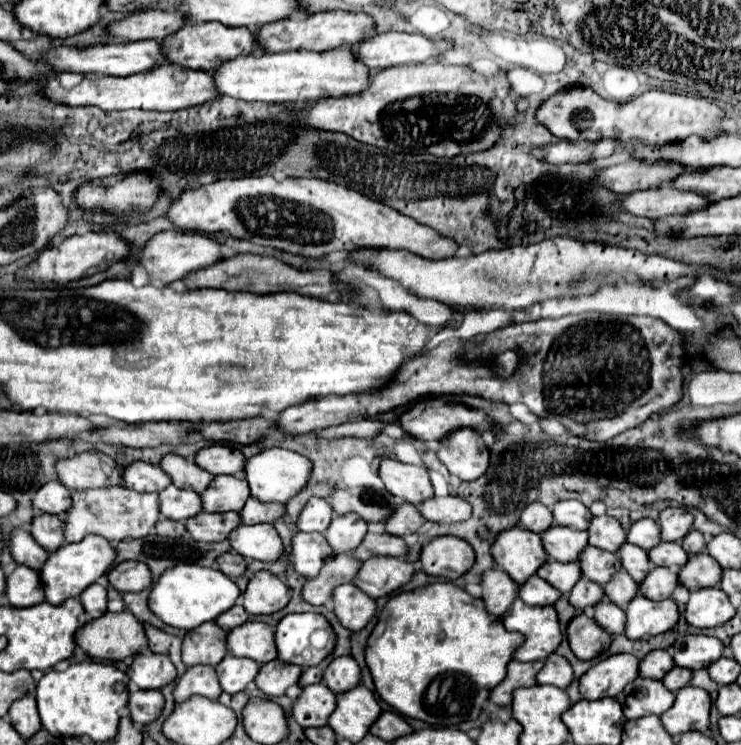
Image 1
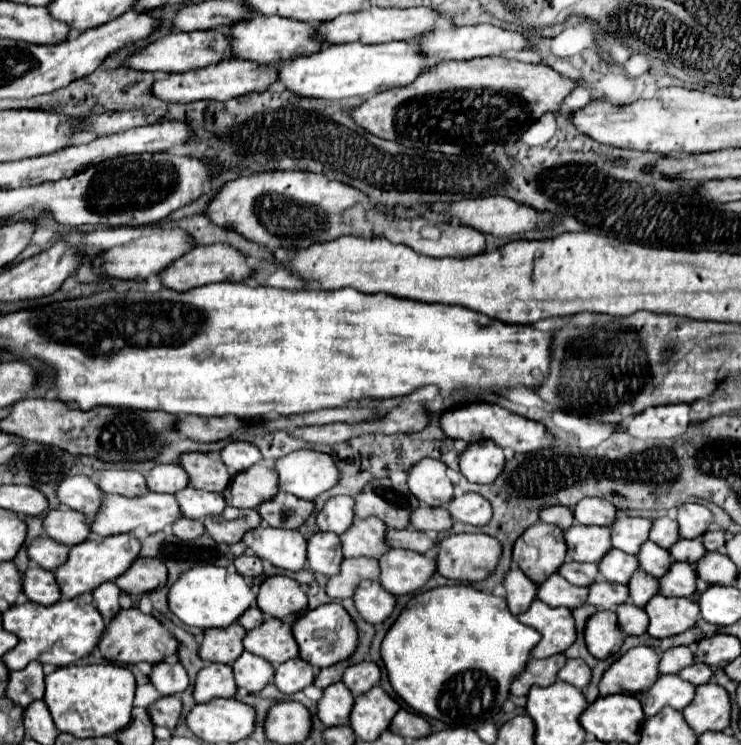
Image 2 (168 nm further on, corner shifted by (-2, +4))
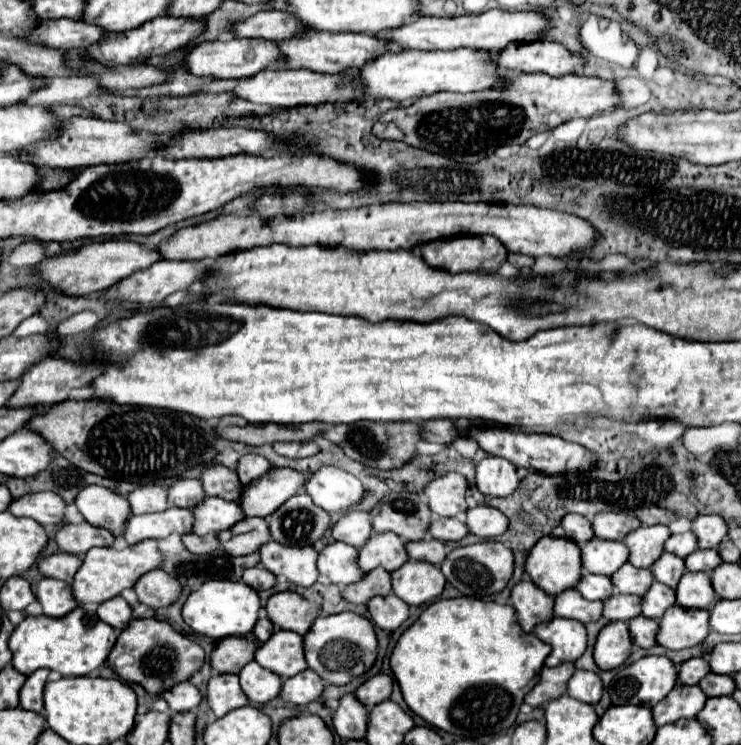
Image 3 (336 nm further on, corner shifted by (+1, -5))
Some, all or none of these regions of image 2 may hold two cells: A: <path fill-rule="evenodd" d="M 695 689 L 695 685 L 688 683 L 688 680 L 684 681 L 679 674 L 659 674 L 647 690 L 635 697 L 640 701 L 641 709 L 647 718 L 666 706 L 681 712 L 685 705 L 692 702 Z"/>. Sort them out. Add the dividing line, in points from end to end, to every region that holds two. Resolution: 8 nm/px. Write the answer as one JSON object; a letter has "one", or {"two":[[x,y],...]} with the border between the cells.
{"A":"one"}

